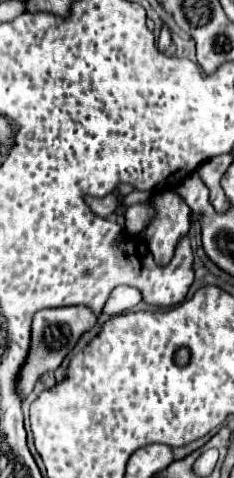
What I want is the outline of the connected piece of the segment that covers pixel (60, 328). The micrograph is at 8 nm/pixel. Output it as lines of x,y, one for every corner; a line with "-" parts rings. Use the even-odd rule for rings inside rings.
67,306
67,308
49,308
49,310
41,310
35,314
33,318
33,332
31,332
31,352
29,358
21,370
19,376
19,384
17,390
21,394
31,394
37,378
43,372
49,370
57,370
59,364
63,362
63,358
67,356
67,352
77,344
79,336
89,330
93,324
97,322
97,316
93,314
91,308
87,306

